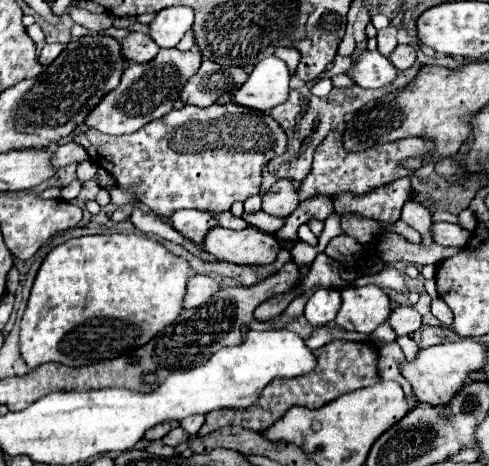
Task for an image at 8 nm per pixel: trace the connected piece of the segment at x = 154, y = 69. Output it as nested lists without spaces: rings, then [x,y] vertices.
[[[161,48],[159,54],[145,64],[131,62],[121,76],[121,84],[113,92],[109,92],[99,102],[97,108],[93,108],[85,124],[105,134],[131,134],[141,126],[149,124],[151,120],[163,118],[173,110],[173,104],[179,98],[179,92],[185,86],[185,80],[197,74],[197,68],[201,66],[201,62],[203,62],[203,56],[199,48],[193,48],[187,52],[181,52],[177,48],[169,48],[169,50]]]

